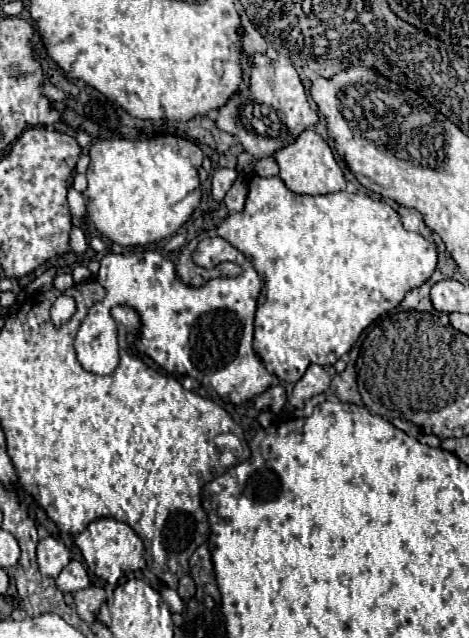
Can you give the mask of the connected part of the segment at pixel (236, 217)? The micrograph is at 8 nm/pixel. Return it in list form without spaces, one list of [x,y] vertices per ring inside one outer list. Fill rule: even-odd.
[[[253,176],[251,178],[251,186],[249,186],[249,194],[247,194],[247,202],[245,208],[241,212],[229,214],[225,218],[225,222],[215,230],[209,232],[215,236],[225,238],[231,246],[239,248],[239,252],[243,252],[253,268],[263,280],[263,287],[257,301],[257,310],[255,313],[255,340],[253,340],[253,350],[259,354],[259,358],[263,360],[265,368],[275,374],[281,382],[289,382],[295,384],[303,372],[307,370],[309,364],[319,364],[319,366],[333,366],[343,354],[347,354],[353,344],[357,342],[359,334],[371,324],[375,322],[381,314],[393,310],[395,306],[399,306],[399,302],[405,298],[405,294],[417,286],[421,286],[433,272],[435,272],[435,264],[437,264],[437,250],[433,242],[427,242],[421,234],[417,232],[409,232],[403,228],[399,214],[381,200],[373,200],[367,194],[349,194],[349,191],[333,192],[333,194],[321,194],[321,196],[301,196],[301,194],[293,194],[287,190],[287,186],[281,182],[279,176],[273,178],[259,178]]]

